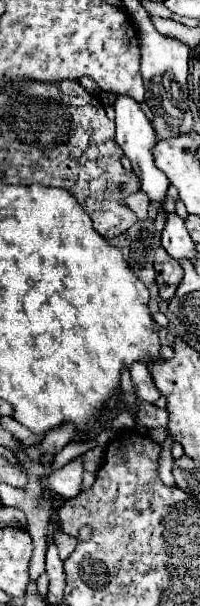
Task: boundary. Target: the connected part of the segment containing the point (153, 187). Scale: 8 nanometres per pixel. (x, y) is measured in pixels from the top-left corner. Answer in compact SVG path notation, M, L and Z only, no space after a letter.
M117 94L115 102L113 102L113 108L115 108L115 124L117 124L115 140L117 140L117 144L123 148L125 156L133 162L135 174L137 174L139 180L141 180L141 190L149 194L149 200L157 200L157 202L159 202L159 210L163 210L163 200L165 200L165 196L167 196L169 182L167 182L167 176L165 176L165 174L155 166L155 162L153 162L151 148L153 148L153 144L157 142L155 130L153 130L151 122L145 118L145 114L143 114L143 110L139 108L139 104L137 104L131 96Z

